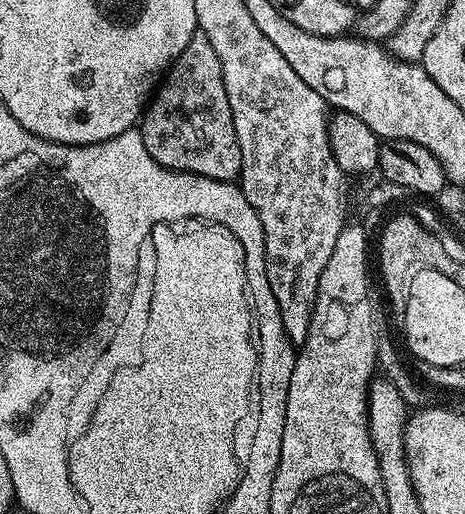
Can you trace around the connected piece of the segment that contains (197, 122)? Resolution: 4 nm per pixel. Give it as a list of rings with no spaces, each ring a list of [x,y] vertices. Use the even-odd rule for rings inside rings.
[[[200,31],[191,35],[191,43],[183,47],[158,84],[139,128],[147,155],[165,169],[230,183],[240,178],[241,152],[223,83],[223,67],[219,67],[219,55],[215,55],[215,47],[211,47],[207,35]]]

